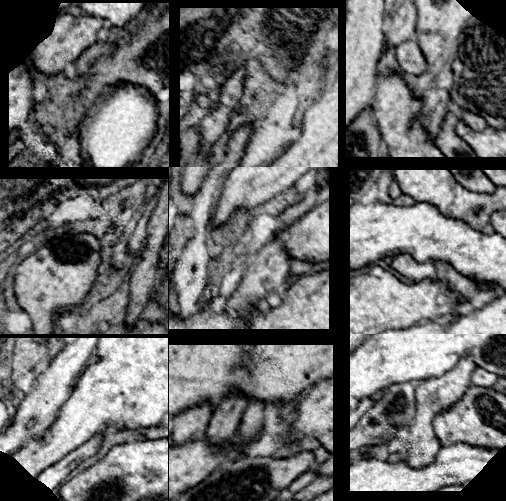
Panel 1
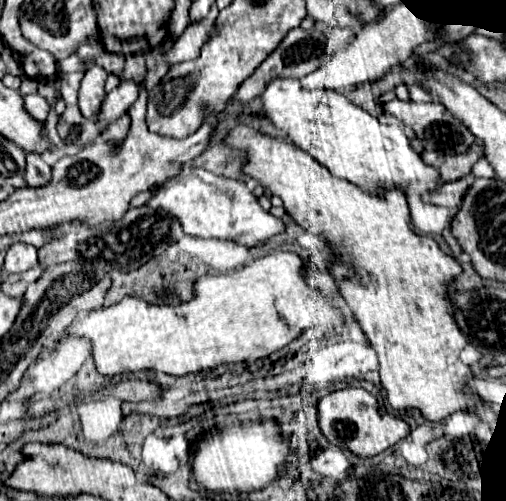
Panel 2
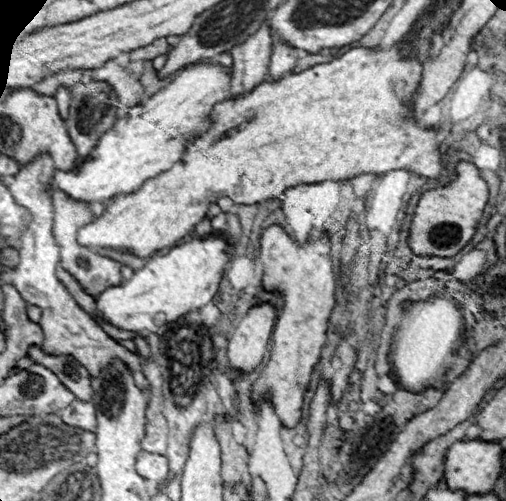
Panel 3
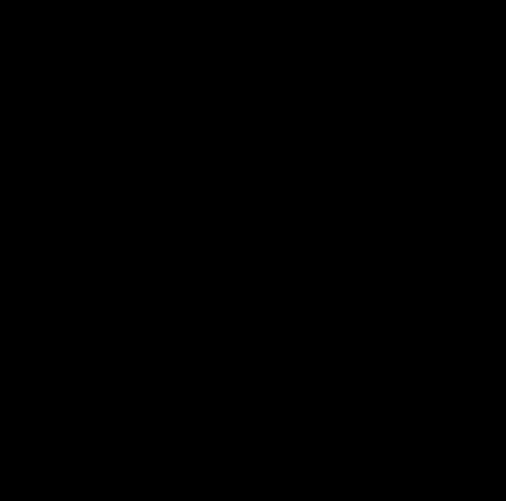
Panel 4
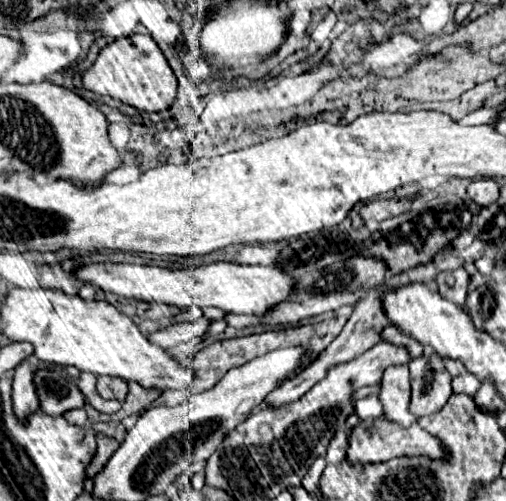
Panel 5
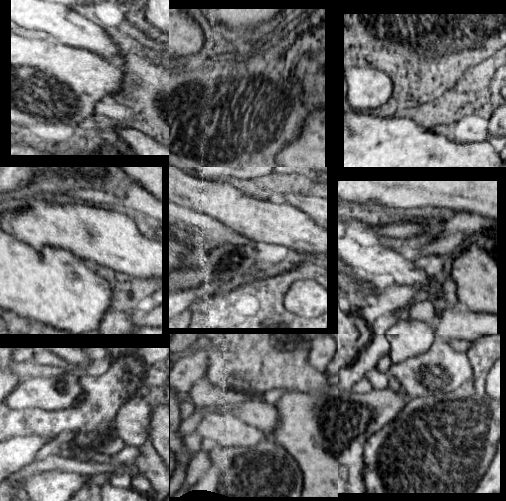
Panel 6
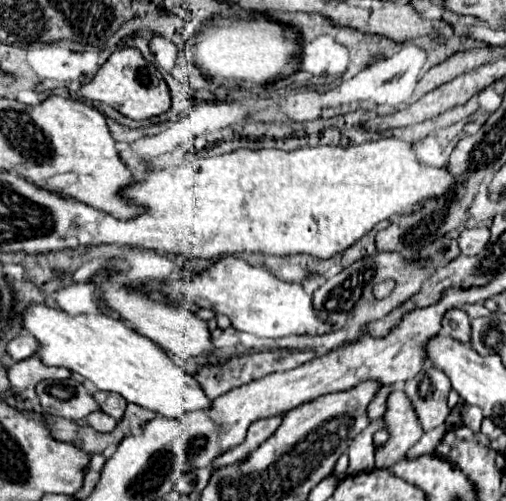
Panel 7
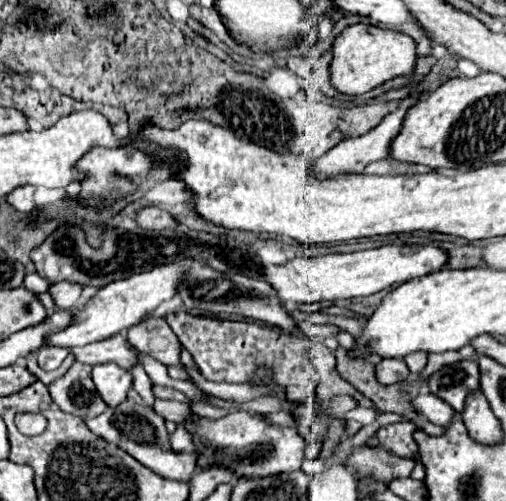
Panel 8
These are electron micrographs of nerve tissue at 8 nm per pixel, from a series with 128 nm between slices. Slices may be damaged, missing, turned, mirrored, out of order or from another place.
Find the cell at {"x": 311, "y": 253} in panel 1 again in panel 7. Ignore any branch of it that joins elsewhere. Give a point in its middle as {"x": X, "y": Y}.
{"x": 257, "y": 302}

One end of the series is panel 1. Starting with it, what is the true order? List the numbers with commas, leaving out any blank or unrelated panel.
1, 3, 2, 7, 5, 8, 6

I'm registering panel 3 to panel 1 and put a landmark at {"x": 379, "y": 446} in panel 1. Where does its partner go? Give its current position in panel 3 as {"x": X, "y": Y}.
{"x": 102, "y": 70}

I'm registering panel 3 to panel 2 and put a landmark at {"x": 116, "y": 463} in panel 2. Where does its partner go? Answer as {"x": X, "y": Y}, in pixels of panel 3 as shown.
{"x": 386, "y": 457}

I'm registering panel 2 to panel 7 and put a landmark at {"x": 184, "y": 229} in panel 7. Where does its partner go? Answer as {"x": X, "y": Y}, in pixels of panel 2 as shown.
{"x": 321, "y": 278}

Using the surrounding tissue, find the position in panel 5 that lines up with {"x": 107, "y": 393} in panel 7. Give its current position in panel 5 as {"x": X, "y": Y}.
{"x": 112, "y": 389}

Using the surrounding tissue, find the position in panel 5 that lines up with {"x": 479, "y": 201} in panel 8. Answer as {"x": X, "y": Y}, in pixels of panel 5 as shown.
{"x": 20, "y": 207}

